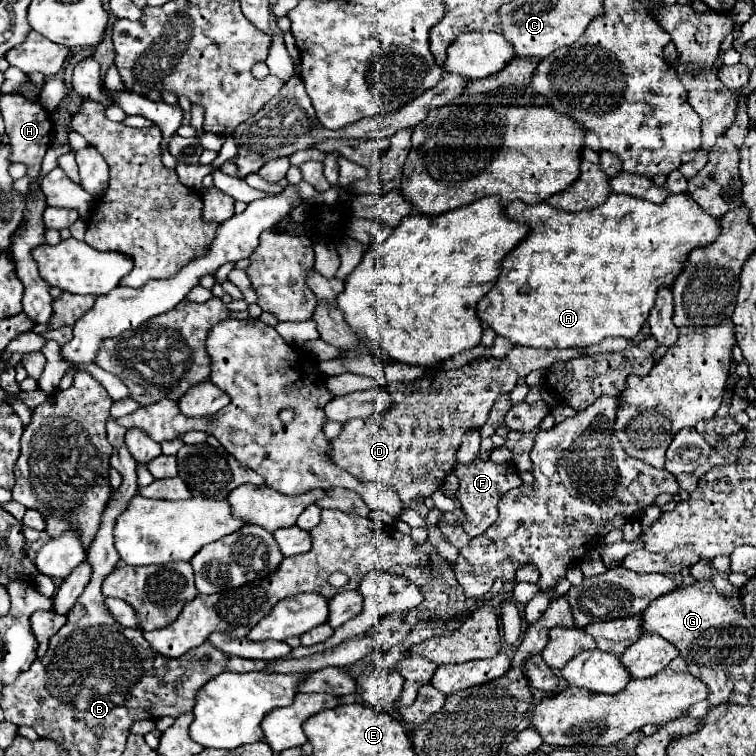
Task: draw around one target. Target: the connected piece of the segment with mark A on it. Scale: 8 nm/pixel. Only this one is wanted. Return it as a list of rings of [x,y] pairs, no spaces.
[[[611,193],[609,199],[595,207],[595,209],[587,209],[587,211],[579,211],[579,213],[567,213],[563,209],[555,209],[547,203],[537,203],[537,205],[525,205],[525,203],[511,203],[507,209],[507,215],[523,225],[529,225],[529,237],[519,243],[505,259],[503,259],[503,267],[501,267],[501,275],[495,283],[495,287],[477,303],[477,315],[481,321],[489,323],[493,327],[493,331],[497,335],[507,337],[513,345],[525,345],[525,347],[543,347],[543,349],[551,349],[551,347],[587,347],[593,343],[599,343],[607,337],[625,337],[625,339],[633,339],[641,327],[645,325],[649,311],[655,305],[655,297],[657,297],[657,289],[659,287],[671,287],[675,283],[675,279],[679,277],[679,273],[685,269],[687,265],[687,257],[693,249],[697,247],[705,247],[709,243],[713,243],[721,231],[721,223],[719,219],[707,215],[705,211],[701,211],[701,207],[687,195],[687,193],[679,193],[679,195],[669,195],[665,203],[655,205],[651,201],[643,201],[639,197],[633,195],[625,195],[625,193]]]

